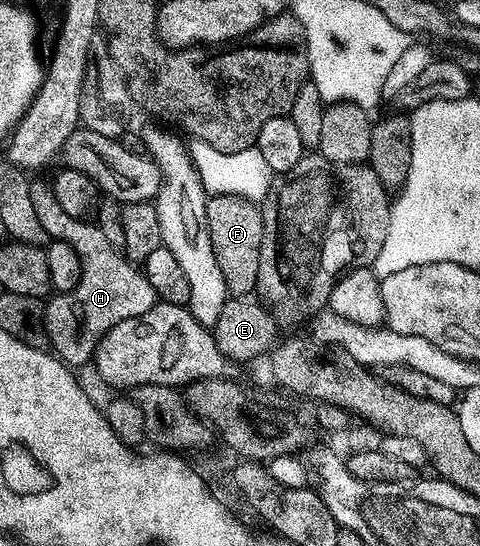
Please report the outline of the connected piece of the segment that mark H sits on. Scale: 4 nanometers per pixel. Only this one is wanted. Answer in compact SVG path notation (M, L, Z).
M42 183L33 184L32 205L36 208L40 225L46 227L47 236L72 245L80 257L80 285L71 291L55 294L44 307L46 332L53 354L71 368L79 369L93 360L102 338L113 327L148 313L159 298L152 285L148 285L145 274L120 253L119 248L112 246L98 226L90 221L68 217L68 213L54 203L53 190L47 184L46 187Z

